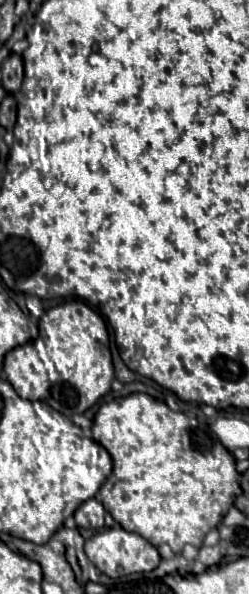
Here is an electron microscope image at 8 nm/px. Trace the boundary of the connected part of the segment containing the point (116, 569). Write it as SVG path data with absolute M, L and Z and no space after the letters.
M121 527L105 529L105 531L99 531L93 537L89 537L87 543L85 543L85 555L89 557L89 561L101 573L105 573L109 577L123 577L123 575L129 575L129 573L153 571L161 561L157 549L151 543L147 543L141 535L129 533L129 531L121 529Z

